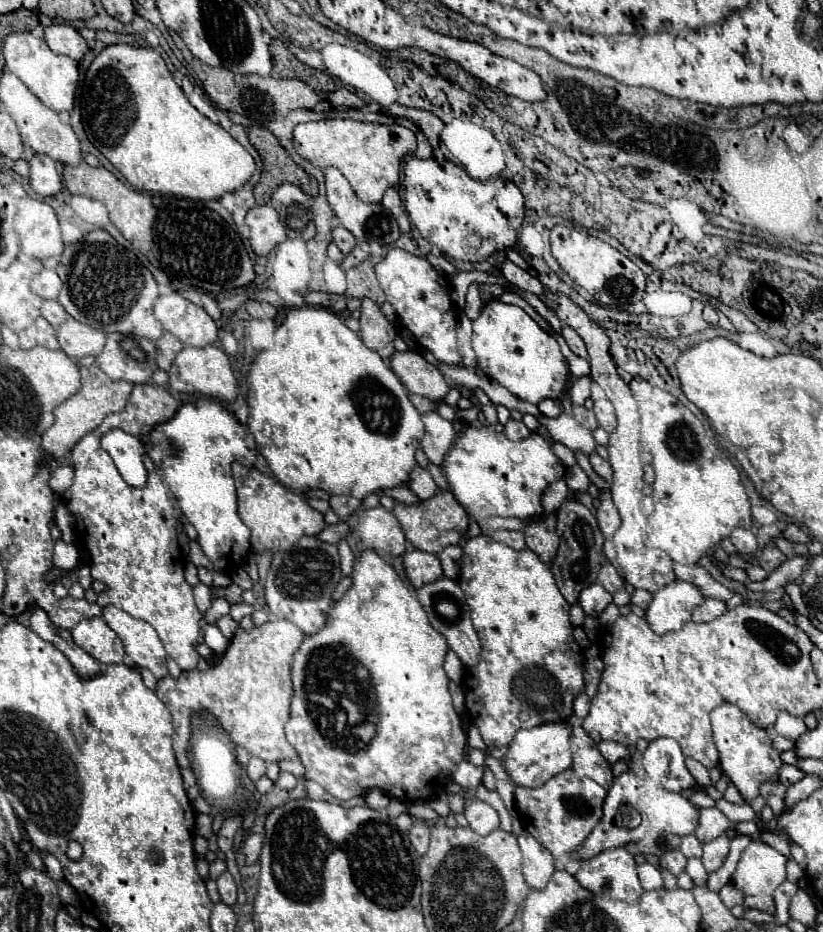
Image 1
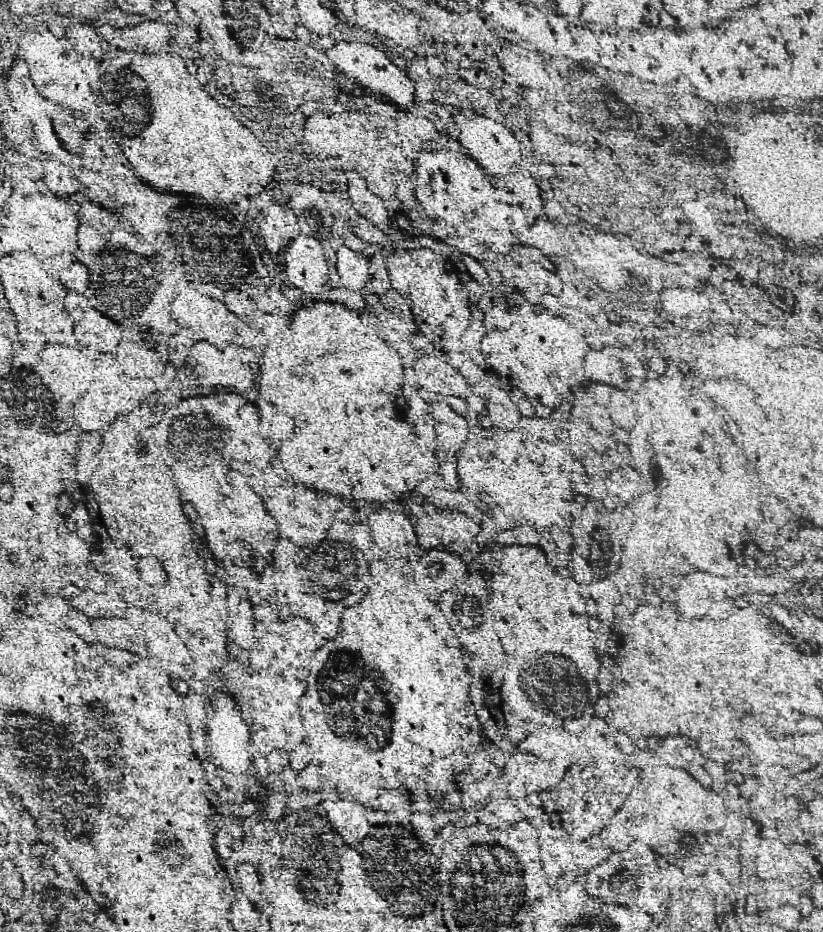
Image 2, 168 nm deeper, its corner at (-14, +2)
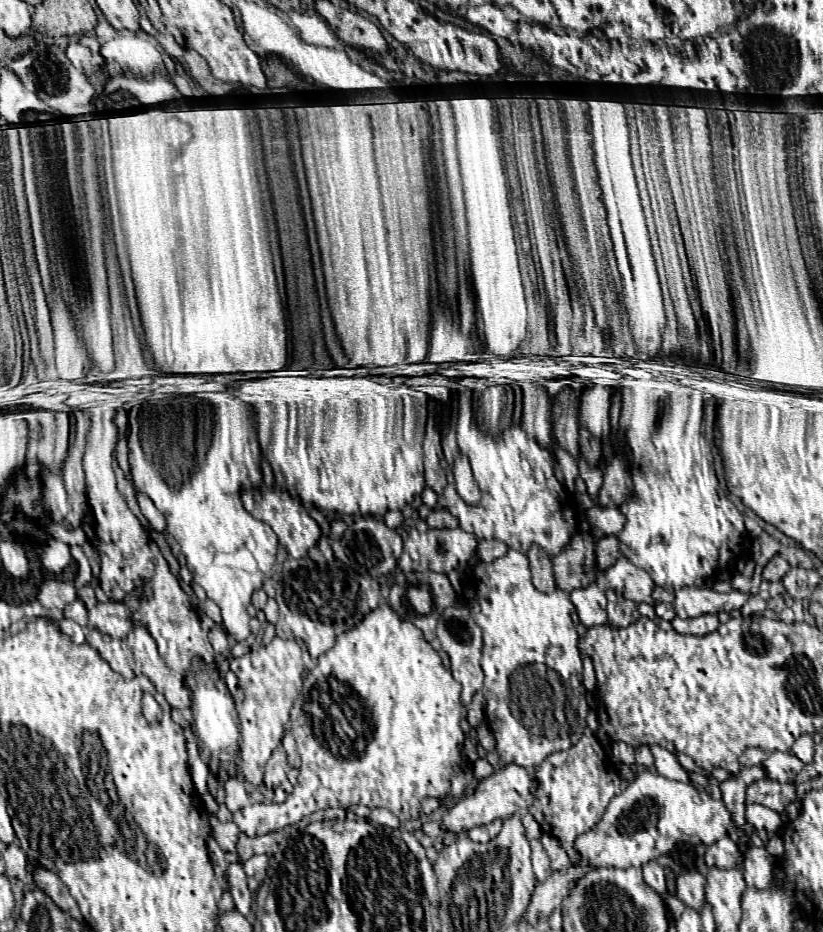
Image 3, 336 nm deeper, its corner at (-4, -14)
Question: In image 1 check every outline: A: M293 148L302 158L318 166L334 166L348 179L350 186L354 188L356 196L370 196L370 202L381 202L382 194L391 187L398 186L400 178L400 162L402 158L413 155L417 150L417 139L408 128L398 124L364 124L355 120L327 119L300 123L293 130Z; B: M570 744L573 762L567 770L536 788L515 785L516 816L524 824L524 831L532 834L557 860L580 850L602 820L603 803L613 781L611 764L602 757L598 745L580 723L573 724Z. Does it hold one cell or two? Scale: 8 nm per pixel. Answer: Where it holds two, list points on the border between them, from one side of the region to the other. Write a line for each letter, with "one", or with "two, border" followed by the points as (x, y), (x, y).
A: one
B: one

